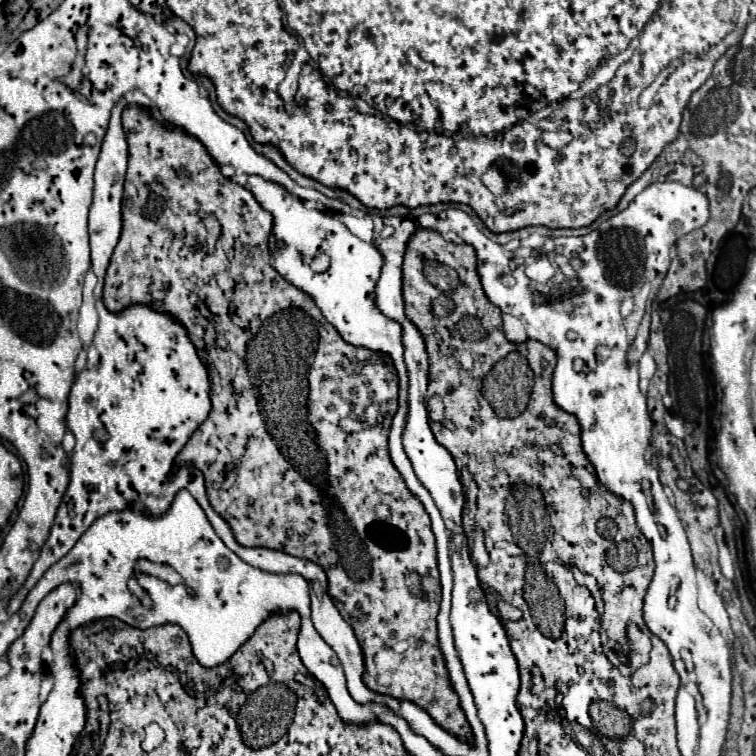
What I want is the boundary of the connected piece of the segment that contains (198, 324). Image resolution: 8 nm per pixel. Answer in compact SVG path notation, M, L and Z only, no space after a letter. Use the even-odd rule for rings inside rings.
M140 106L124 108L122 124L130 148L122 200L124 222L120 242L106 272L102 300L112 312L136 302L172 312L172 316L188 328L192 342L202 354L204 316L198 308L198 298L204 300L206 308L216 318L218 336L214 346L206 352L206 362L218 370L220 388L212 396L210 416L176 456L176 468L186 464L204 474L212 508L230 524L242 546L282 550L290 556L312 560L326 572L328 594L342 618L352 626L364 652L364 684L370 690L418 704L440 728L458 740L472 744L472 728L464 716L458 694L450 684L448 668L438 646L436 616L440 606L440 574L430 516L420 500L408 492L404 478L388 456L388 432L398 408L396 374L390 378L390 366L380 352L344 342L336 328L324 320L316 302L268 266L272 214L258 204L252 192L230 182L220 172L216 160L198 138L186 134L178 126L160 122L150 108ZM200 214L214 216L222 226L214 256L192 252L194 244L206 242L206 226ZM226 246L232 246L234 250L224 250ZM228 300L232 300L234 306L232 314ZM342 364L346 370L344 374L348 376L346 390L354 390L350 384L350 374L354 374L356 388L364 396L362 400L380 406L376 424L360 434L346 434L338 426ZM378 504L390 508L388 518L378 520L374 510ZM426 576L432 576L432 586L422 586Z

